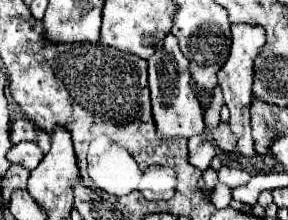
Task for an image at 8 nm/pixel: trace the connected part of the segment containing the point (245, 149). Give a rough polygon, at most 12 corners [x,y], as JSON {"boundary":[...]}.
{"boundary":[[231,25],[231,51],[217,73],[237,151],[253,149],[253,59],[265,29]]}

